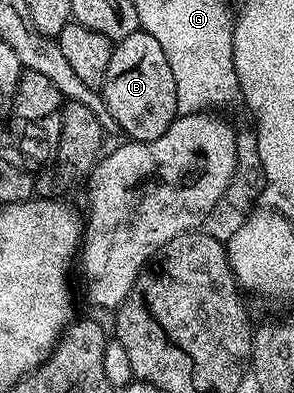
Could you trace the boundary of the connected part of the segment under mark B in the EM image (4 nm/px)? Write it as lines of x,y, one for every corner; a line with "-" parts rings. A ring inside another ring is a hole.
142,30
129,34
112,47
101,95
120,133
131,140
161,138
175,117
180,115
177,110
177,82
173,82
169,58
165,58
161,42

